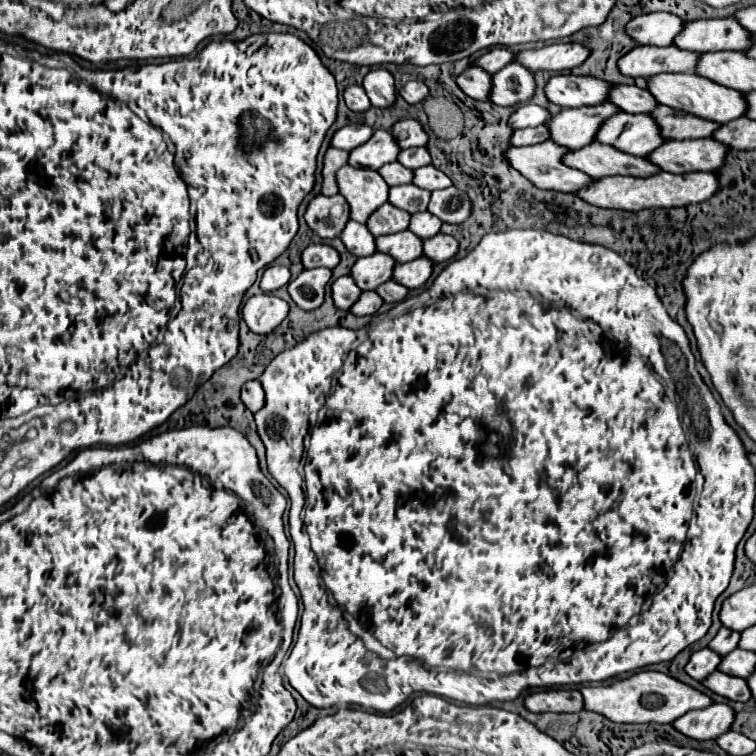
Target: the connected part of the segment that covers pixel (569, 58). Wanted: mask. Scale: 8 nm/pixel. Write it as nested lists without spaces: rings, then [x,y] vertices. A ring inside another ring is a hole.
[[[551,44],[535,50],[521,50],[515,54],[515,62],[523,64],[533,74],[539,70],[561,72],[579,66],[589,56],[589,50],[581,44]]]

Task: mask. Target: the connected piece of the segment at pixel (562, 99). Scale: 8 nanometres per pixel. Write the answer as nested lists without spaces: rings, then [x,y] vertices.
[[[559,74],[545,84],[545,96],[551,104],[561,108],[579,108],[601,104],[607,100],[611,84],[591,76],[567,76]]]

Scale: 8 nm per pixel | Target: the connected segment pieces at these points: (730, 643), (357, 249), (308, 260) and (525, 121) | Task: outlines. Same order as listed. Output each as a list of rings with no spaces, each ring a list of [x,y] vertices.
[[[721,628],[721,630],[717,632],[717,636],[709,642],[709,648],[715,650],[719,656],[725,656],[725,654],[729,654],[731,650],[737,648],[739,636],[741,636],[739,632],[733,632],[733,630],[729,630],[729,628]]]
[[[349,220],[343,228],[343,234],[339,234],[339,238],[345,244],[345,248],[359,258],[361,256],[371,256],[375,252],[375,238],[367,230],[365,224]]]
[[[309,244],[303,252],[301,252],[301,262],[305,268],[329,268],[333,270],[339,264],[339,254],[327,246],[327,244]]]
[[[521,104],[509,118],[509,124],[513,130],[519,130],[519,128],[527,128],[527,126],[539,126],[543,122],[547,122],[549,118],[549,112],[541,106],[535,106],[535,104]]]

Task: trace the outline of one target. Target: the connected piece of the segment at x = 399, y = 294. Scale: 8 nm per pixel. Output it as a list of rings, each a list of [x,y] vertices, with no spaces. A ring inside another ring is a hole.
[[[389,280],[389,282],[381,284],[375,292],[377,292],[385,302],[401,302],[401,300],[407,296],[409,290],[407,290],[405,286],[401,286],[401,284]]]

